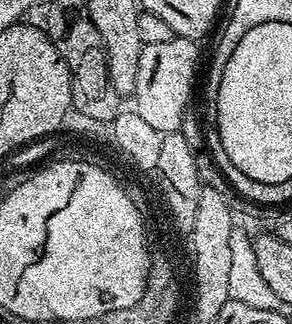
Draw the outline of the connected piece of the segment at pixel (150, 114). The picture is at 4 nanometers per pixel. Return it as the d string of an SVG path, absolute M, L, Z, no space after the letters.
M175 35L171 43L151 43L141 47L139 79L135 79L132 100L137 113L161 134L175 133L182 128L181 120L193 93L193 76L197 73L197 45L196 40Z

